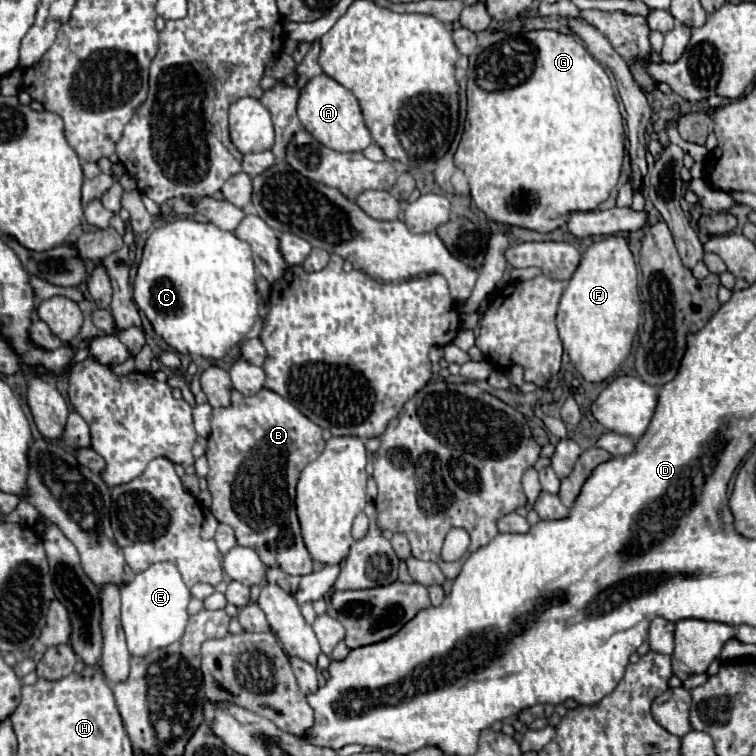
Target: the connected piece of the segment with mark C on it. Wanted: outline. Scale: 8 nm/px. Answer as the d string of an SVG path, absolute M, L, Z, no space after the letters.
M180 218L156 228L148 236L134 280L134 302L152 322L154 332L180 354L196 354L212 360L224 358L254 326L258 300L252 252L232 232L224 232L210 222L202 224L192 218Z

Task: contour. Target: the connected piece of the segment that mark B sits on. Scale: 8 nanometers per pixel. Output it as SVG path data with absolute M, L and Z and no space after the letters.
M262 388L254 396L244 396L232 390L232 404L226 408L212 410L212 432L208 436L206 458L210 472L206 476L208 490L212 494L212 514L218 522L228 524L236 532L240 546L254 548L266 566L278 566L286 574L308 574L312 572L312 558L302 542L300 524L296 518L296 482L302 468L316 460L324 450L322 428L308 420L298 408L272 390Z

